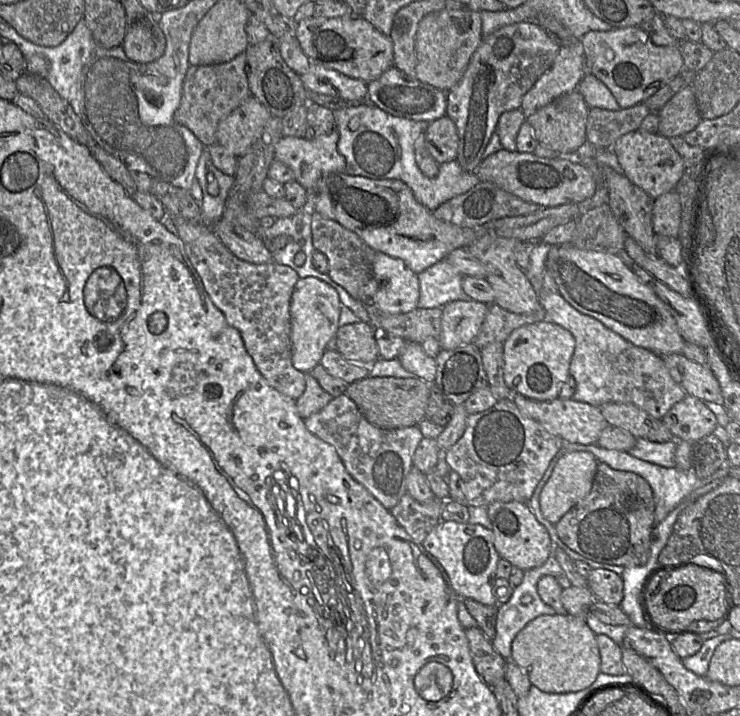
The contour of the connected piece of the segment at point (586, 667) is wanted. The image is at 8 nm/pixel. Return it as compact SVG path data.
M570 614L540 615L530 621L513 639L511 659L527 673L533 686L547 693L583 690L601 672L596 634L584 618Z

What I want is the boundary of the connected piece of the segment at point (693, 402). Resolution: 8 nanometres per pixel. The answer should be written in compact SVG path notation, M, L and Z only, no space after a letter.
M686 395L662 418L674 440L696 443L712 434L718 426L715 414L706 403L694 396Z

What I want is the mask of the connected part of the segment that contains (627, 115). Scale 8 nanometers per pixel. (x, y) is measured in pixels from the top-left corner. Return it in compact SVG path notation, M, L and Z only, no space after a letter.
M644 102L617 111L590 108L586 141L598 148L611 148L621 136L638 130L643 119L650 113L651 110Z

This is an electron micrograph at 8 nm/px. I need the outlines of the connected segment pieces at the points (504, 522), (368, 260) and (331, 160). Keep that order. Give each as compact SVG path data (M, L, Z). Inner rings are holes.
M495 501L486 506L488 518L492 524L493 544L500 558L507 560L512 566L524 571L541 566L551 554L553 554L553 543L546 528L536 519L533 512L525 503L511 501Z
M316 212L313 213L311 219L311 234L315 250L323 253L328 259L329 277L353 298L361 300L370 281L374 279L373 262L377 251L367 245L354 232Z
M337 127L329 135L314 140L283 136L275 147L275 159L287 165L294 172L295 181L299 182L309 194L312 194L316 191L317 183L324 174L344 173L346 170L346 160L337 149L338 141Z

